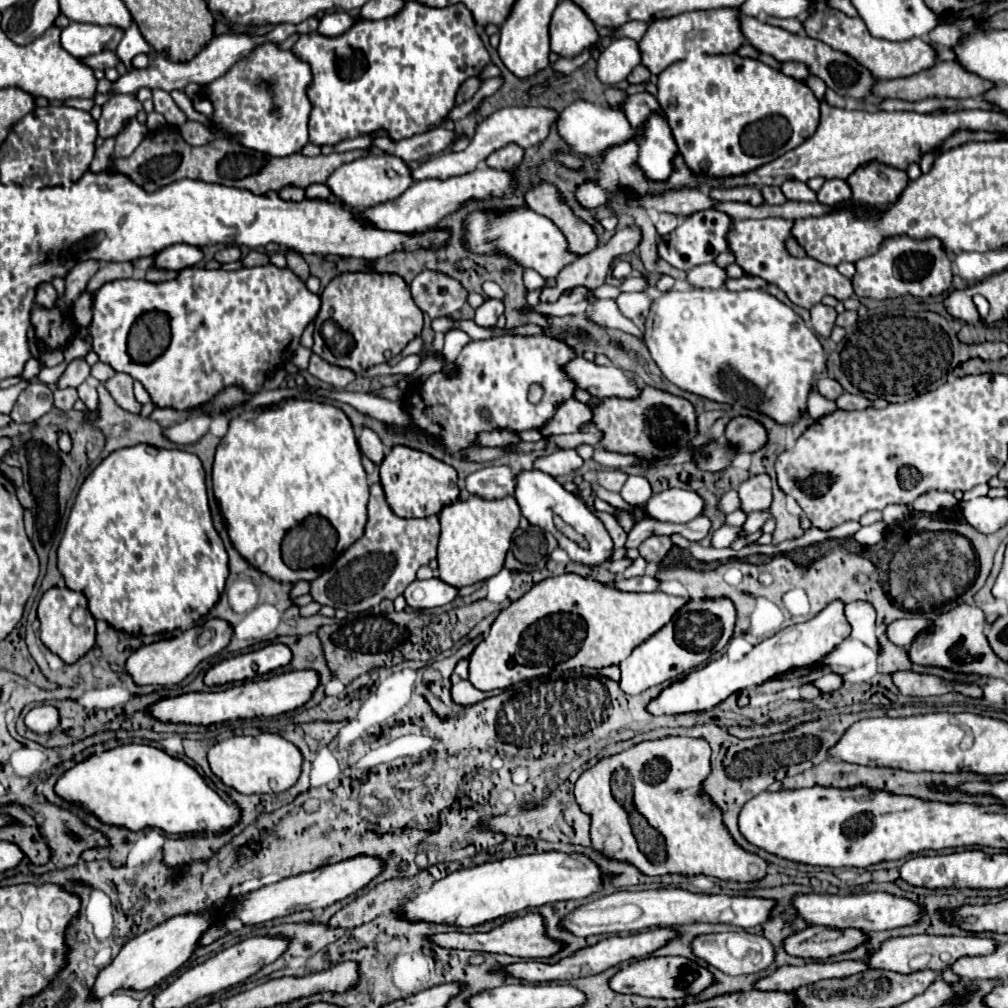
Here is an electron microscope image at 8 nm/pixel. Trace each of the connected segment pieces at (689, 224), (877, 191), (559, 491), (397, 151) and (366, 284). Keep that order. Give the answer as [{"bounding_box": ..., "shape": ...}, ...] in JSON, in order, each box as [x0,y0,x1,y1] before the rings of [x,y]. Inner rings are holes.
[{"bounding_box":[658,208,732,272],"shape":[[[716,208],[698,210],[682,220],[680,226],[676,226],[670,234],[658,238],[658,254],[662,260],[672,264],[674,268],[680,268],[684,272],[690,272],[698,264],[714,262],[718,254],[728,250],[728,232],[732,226],[732,218]]]},{"bounding_box":[848,162,908,206],"shape":[[[868,162],[848,176],[848,184],[852,188],[854,200],[870,206],[886,206],[900,196],[900,190],[904,190],[908,184],[908,176],[904,170],[892,168],[888,164]]]},{"bounding_box":[514,470,612,566],"shape":[[[530,470],[530,472],[520,472],[518,474],[518,482],[516,482],[516,494],[514,498],[520,504],[522,516],[532,524],[538,526],[546,532],[550,532],[562,550],[566,550],[566,554],[570,556],[570,560],[574,562],[582,562],[588,566],[598,566],[602,564],[606,558],[610,558],[612,554],[612,538],[608,534],[608,530],[604,528],[604,524],[586,508],[586,504],[574,496],[572,492],[568,492],[556,478],[552,478],[550,474],[544,474],[540,470]],[[554,518],[560,518],[562,522],[566,522],[568,526],[572,526],[578,534],[582,534],[588,542],[588,548],[582,548],[580,544],[576,544],[574,540],[570,540],[568,536],[564,536],[556,526],[554,526]]]},{"bounding_box":[372,128,456,162],"shape":[[[436,128],[436,130],[428,130],[424,134],[416,134],[412,138],[400,140],[400,142],[392,142],[386,136],[376,136],[372,140],[372,144],[386,150],[388,154],[404,158],[404,162],[412,162],[412,160],[430,158],[430,156],[444,152],[454,140],[456,140],[454,130]]]},{"bounding_box":[312,272,424,374],"shape":[[[344,272],[324,288],[320,299],[320,310],[314,320],[315,328],[320,329],[326,320],[334,320],[336,324],[340,324],[342,330],[352,334],[354,350],[344,356],[336,356],[324,340],[316,338],[312,352],[330,364],[350,368],[356,374],[364,372],[368,366],[380,364],[384,360],[386,350],[390,350],[392,356],[400,354],[406,344],[422,332],[424,326],[424,314],[412,300],[410,286],[396,274]]]}]

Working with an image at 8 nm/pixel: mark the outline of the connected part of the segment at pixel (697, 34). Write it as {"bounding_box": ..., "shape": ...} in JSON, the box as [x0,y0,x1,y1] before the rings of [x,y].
{"bounding_box":[638,8,746,74],"shape":[[[740,8],[694,10],[694,12],[682,12],[670,18],[658,18],[648,26],[648,32],[638,42],[642,64],[652,74],[660,74],[672,62],[686,58],[686,54],[692,50],[700,50],[706,54],[732,54],[746,42],[746,36],[740,28],[740,18],[742,18]]]}

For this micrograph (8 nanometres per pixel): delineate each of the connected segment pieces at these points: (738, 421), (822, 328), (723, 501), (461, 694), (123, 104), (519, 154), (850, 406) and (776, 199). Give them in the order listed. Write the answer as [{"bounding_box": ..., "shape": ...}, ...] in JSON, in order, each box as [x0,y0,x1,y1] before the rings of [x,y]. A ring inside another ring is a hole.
[{"bounding_box":[726,416,768,452],"shape":[[[736,416],[726,426],[726,438],[740,446],[740,452],[756,452],[760,446],[768,442],[766,428],[750,418],[750,416]]]},{"bounding_box":[810,304,836,338],"shape":[[[816,304],[810,308],[810,316],[812,316],[812,326],[814,330],[828,338],[830,336],[830,330],[834,328],[834,320],[836,320],[836,310],[832,306],[826,306],[826,304]]]},{"bounding_box":[720,490,740,514],"shape":[[[728,490],[728,492],[720,498],[720,508],[722,508],[726,514],[730,514],[730,512],[738,510],[738,508],[740,508],[738,492],[736,492],[736,490]]]},{"bounding_box":[450,680,490,706],"shape":[[[460,680],[460,682],[452,684],[450,694],[452,694],[452,702],[456,702],[460,706],[474,706],[474,704],[490,698],[490,692],[476,690],[468,680]]]},{"bounding_box":[98,94,142,138],"shape":[[[116,94],[102,106],[102,116],[98,120],[98,134],[102,138],[116,136],[122,130],[126,118],[136,116],[142,104],[132,94]]]},{"bounding_box":[486,144,524,170],"shape":[[[508,144],[496,152],[492,152],[488,158],[486,158],[486,166],[490,168],[498,168],[498,170],[504,170],[504,168],[516,168],[524,158],[524,150],[516,144]]]},{"bounding_box":[836,392,870,410],"shape":[[[844,392],[838,400],[836,400],[838,408],[844,408],[844,410],[864,410],[870,406],[870,400],[866,400],[864,396],[854,396],[854,394],[848,394]]]},{"bounding_box":[762,186,788,204],"shape":[[[762,186],[762,194],[764,194],[766,204],[784,204],[784,202],[788,202],[778,186]]]}]

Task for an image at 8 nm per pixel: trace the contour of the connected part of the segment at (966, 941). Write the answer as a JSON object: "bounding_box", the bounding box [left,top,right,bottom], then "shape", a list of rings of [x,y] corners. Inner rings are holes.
{"bounding_box":[866,934,996,974],"shape":[[[918,934],[918,936],[900,936],[900,938],[890,938],[886,942],[882,942],[880,948],[868,952],[866,956],[866,964],[870,968],[880,968],[880,970],[892,970],[898,974],[910,974],[916,970],[944,970],[948,966],[952,966],[958,958],[962,956],[982,956],[982,954],[990,954],[996,948],[996,942],[990,938],[976,938],[976,936],[926,936],[926,934]],[[914,958],[920,958],[924,962],[914,962]]]}

